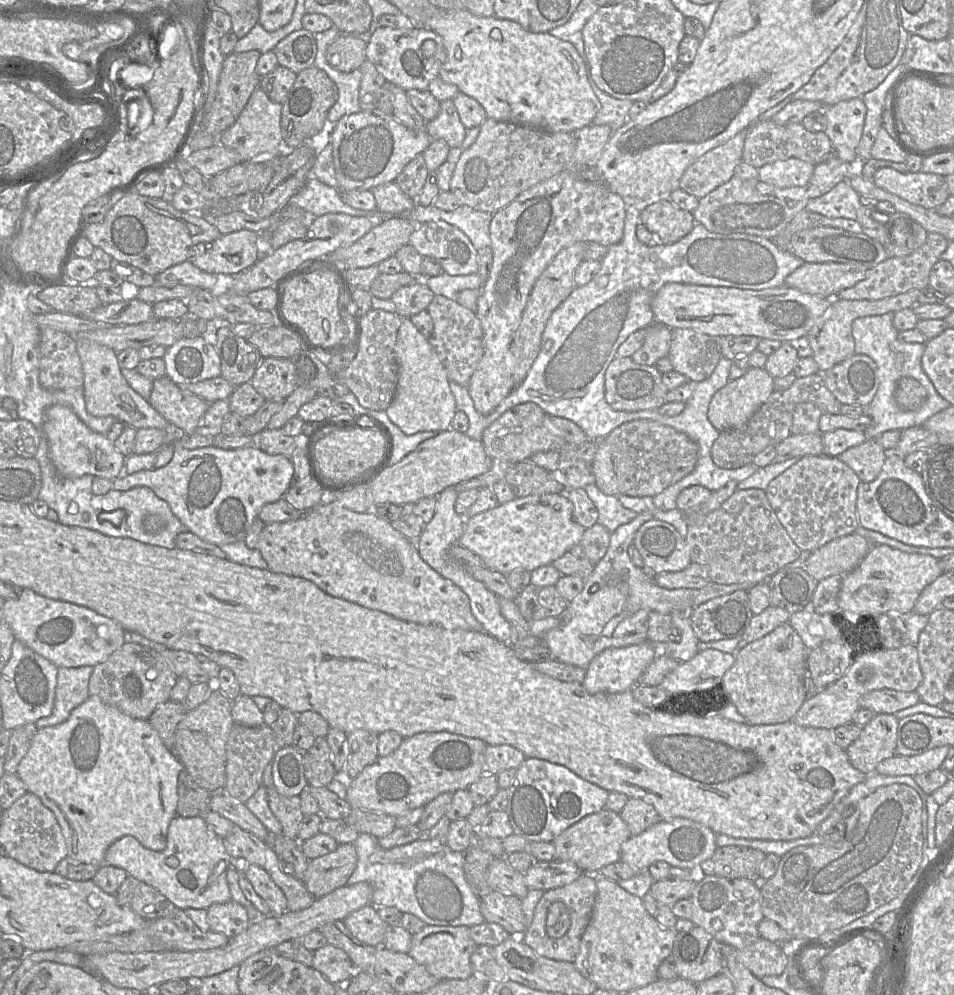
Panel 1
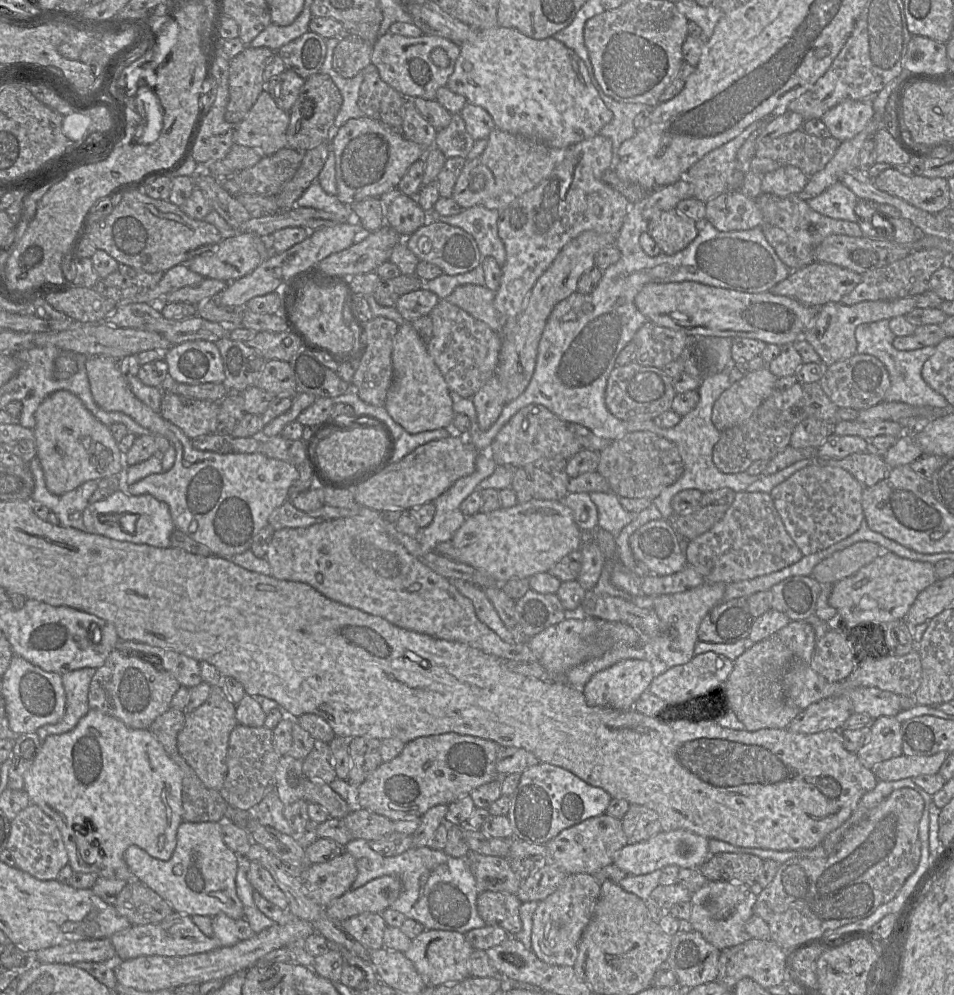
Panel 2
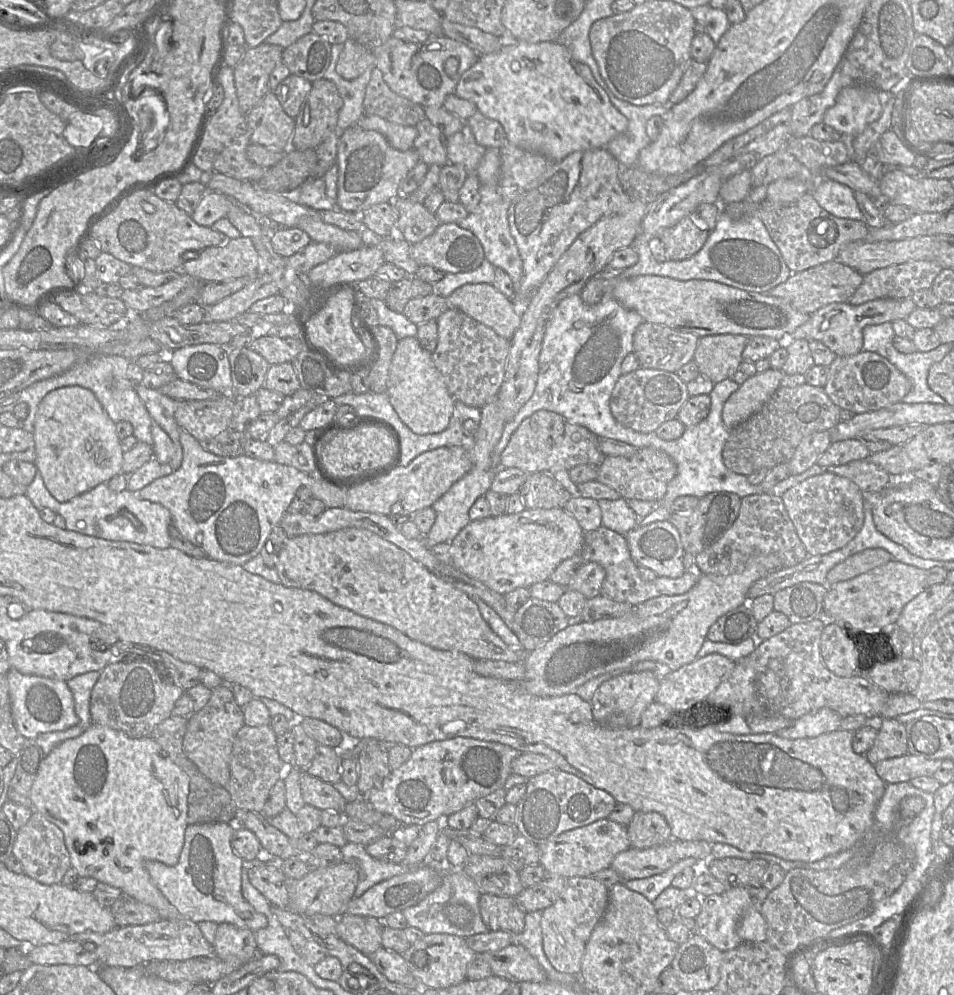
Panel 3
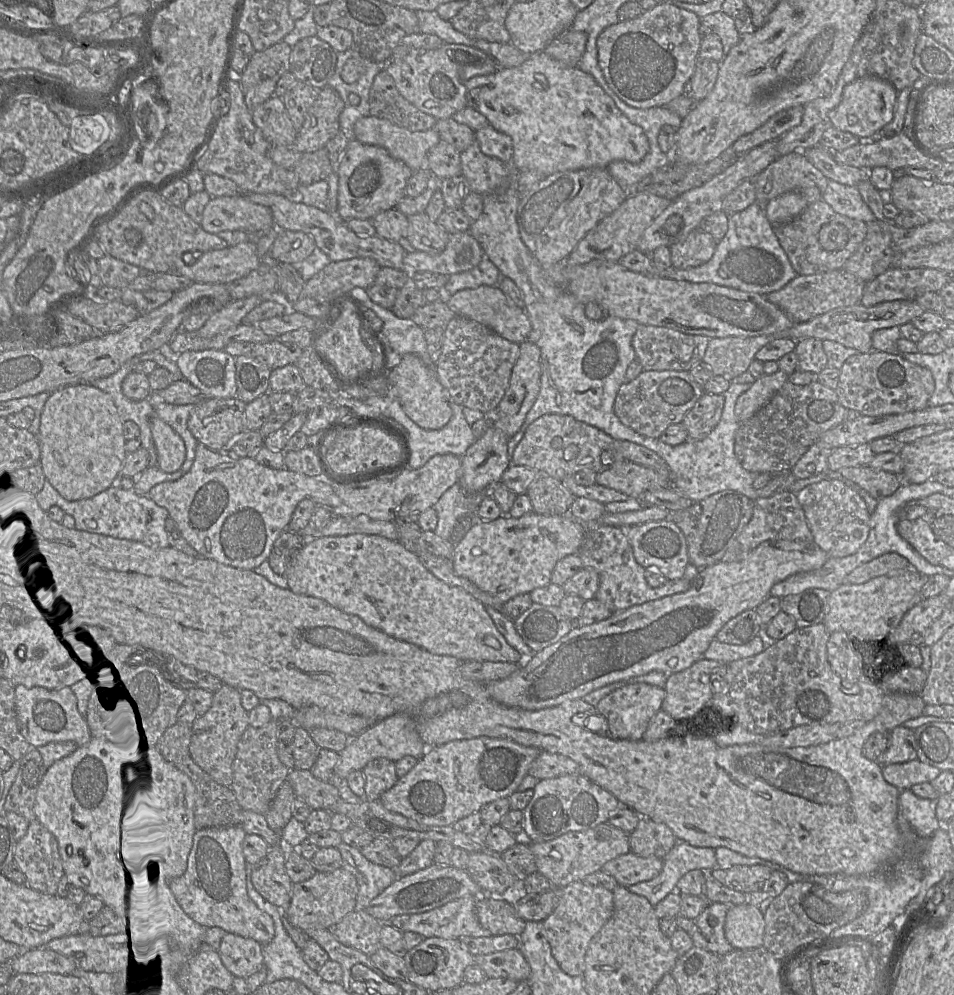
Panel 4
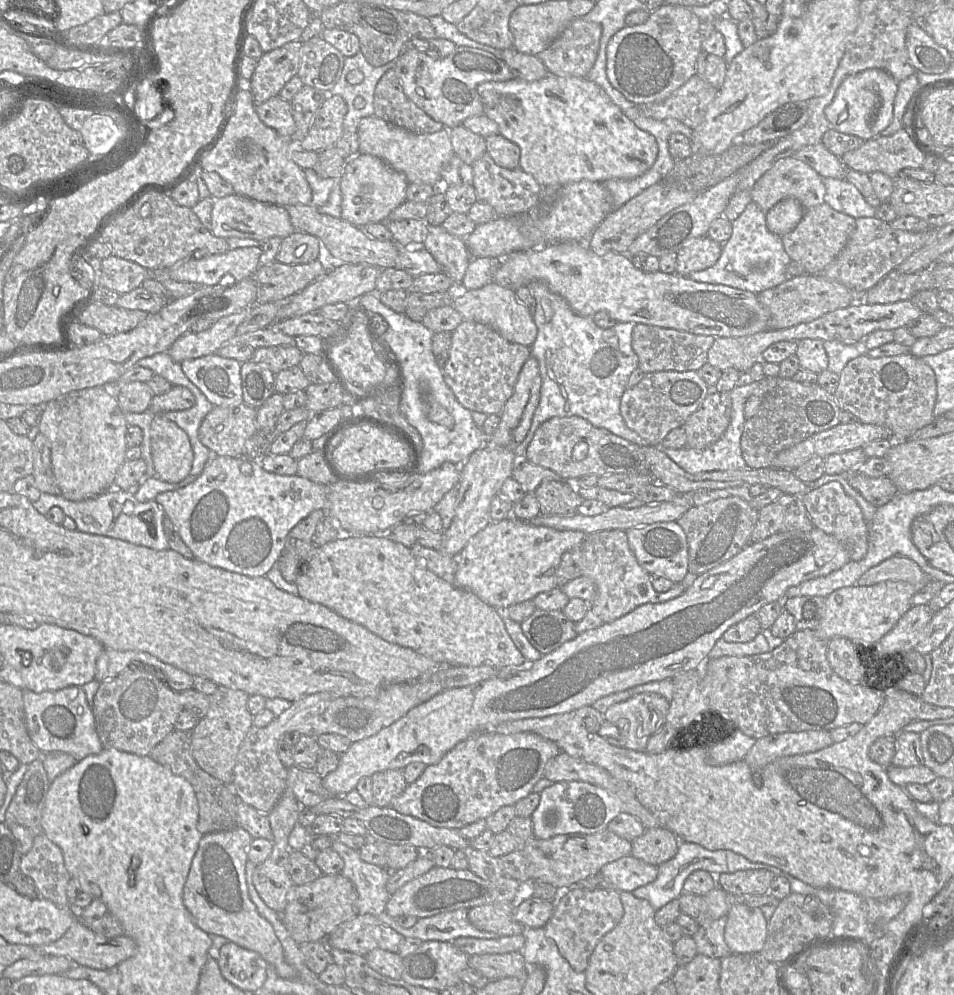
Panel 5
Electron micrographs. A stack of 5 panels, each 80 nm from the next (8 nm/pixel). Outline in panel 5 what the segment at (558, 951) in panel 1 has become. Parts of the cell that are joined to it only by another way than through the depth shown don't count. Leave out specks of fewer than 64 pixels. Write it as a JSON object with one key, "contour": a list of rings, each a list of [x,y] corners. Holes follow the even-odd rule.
{"contour":[[[571,887],[562,890],[555,902],[552,917],[543,928],[545,936],[556,943],[560,954],[570,966],[576,972],[585,972],[596,945],[621,921],[623,915],[624,909],[618,890]]]}

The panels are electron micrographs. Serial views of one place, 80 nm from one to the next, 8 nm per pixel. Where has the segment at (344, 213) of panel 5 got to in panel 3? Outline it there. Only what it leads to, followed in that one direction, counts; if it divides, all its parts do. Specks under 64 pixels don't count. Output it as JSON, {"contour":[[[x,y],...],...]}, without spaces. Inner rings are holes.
{"contour":[[[354,125],[339,131],[336,161],[338,165],[336,206],[341,211],[359,215],[375,204],[392,203],[399,196],[400,183],[420,161],[420,157],[414,148],[406,151],[397,150],[382,134]]]}

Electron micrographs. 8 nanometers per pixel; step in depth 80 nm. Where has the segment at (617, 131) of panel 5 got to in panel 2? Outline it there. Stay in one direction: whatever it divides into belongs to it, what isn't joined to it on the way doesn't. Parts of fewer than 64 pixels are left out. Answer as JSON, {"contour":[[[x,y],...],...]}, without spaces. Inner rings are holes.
{"contour":[[[497,26],[479,31],[477,38],[473,42],[466,42],[460,45],[460,54],[454,64],[452,74],[448,78],[447,87],[456,94],[464,96],[469,103],[485,109],[492,117],[496,128],[541,141],[551,147],[568,148],[582,140],[589,139],[601,131],[601,129],[611,122],[613,113],[606,107],[600,98],[597,90],[592,85],[588,75],[588,70],[581,58],[570,48],[556,40],[554,37],[545,39],[533,39],[525,36],[514,28]]]}

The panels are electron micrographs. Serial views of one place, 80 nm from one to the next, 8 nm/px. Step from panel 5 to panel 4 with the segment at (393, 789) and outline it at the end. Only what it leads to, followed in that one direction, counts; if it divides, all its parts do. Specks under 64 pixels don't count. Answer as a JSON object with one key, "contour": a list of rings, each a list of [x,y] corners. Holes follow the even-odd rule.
{"contour":[[[386,758],[368,762],[362,772],[365,777],[365,799],[369,801],[378,801],[381,795],[392,788],[399,779],[395,762]]]}

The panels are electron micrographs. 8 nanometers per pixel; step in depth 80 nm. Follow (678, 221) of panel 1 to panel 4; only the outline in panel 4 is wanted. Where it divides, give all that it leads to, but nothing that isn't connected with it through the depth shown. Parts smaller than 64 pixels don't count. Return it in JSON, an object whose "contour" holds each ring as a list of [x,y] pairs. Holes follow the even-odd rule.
{"contour":[[[700,229],[691,231],[688,236],[669,247],[672,266],[687,269],[709,261],[716,249],[713,236]]]}

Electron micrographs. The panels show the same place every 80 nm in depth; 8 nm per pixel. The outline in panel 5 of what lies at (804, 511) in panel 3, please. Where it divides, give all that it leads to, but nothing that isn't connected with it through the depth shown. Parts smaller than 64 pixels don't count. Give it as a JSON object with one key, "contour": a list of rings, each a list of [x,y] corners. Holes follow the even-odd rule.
{"contour":[[[831,481],[818,488],[809,489],[800,497],[815,528],[843,543],[850,560],[859,561],[865,557],[868,550],[868,524],[858,503],[845,492],[839,482]]]}

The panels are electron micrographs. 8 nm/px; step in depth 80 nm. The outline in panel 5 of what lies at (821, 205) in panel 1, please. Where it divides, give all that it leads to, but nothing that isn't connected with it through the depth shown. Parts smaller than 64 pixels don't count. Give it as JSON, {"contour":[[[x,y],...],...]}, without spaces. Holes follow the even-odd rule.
{"contour":[[[823,177],[822,181],[826,188],[824,202],[834,210],[844,213],[854,219],[875,218],[877,209],[866,202],[859,190],[845,179]]]}

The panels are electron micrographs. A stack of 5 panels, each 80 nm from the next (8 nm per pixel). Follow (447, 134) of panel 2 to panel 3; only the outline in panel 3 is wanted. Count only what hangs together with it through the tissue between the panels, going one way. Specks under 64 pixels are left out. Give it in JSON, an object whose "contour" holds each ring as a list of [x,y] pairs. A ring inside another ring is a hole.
{"contour":[[[465,123],[464,127],[447,138],[447,159],[449,163],[461,165],[468,174],[476,173],[486,148],[479,145]]]}

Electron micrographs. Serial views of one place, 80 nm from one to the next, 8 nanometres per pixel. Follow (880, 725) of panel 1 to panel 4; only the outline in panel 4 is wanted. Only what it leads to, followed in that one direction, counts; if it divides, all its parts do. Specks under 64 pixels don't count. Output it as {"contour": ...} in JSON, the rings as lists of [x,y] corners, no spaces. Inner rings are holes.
{"contour":[[[904,726],[895,727],[889,732],[888,748],[878,758],[877,763],[884,766],[918,759],[914,740],[913,730]]]}

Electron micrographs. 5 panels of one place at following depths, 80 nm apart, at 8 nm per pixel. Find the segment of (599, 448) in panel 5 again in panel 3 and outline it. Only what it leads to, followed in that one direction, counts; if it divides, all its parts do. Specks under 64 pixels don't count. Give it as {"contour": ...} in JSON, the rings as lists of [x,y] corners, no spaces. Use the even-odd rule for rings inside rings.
{"contour":[[[539,410],[524,419],[512,434],[503,452],[497,456],[497,468],[519,468],[527,473],[546,472],[553,475],[557,471],[574,468],[582,464],[600,466],[606,455],[599,449],[600,438],[587,428],[568,422],[563,416],[548,410]]]}

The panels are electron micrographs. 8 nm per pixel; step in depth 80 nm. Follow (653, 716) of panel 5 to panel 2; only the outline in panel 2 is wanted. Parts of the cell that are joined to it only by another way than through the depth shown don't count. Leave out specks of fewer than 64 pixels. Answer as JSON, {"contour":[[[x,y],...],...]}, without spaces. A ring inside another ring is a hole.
{"contour":[[[625,659],[594,674],[582,692],[590,706],[629,710],[654,677],[648,660]]]}

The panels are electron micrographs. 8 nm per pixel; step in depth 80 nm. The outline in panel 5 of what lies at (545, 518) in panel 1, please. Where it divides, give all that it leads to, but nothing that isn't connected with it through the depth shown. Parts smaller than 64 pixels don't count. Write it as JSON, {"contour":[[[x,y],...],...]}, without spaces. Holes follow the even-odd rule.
{"contour":[[[512,517],[491,522],[469,539],[456,557],[455,587],[474,593],[495,609],[533,598],[556,586],[556,571],[562,555],[580,547],[586,534],[582,531],[560,531],[534,526]]]}

